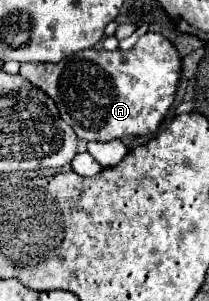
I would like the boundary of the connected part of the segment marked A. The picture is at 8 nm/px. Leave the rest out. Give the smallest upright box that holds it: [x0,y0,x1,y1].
[20,32,182,142]

